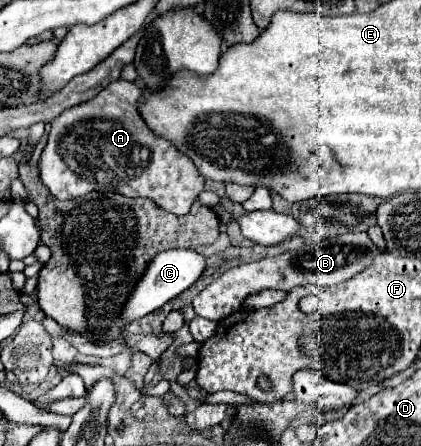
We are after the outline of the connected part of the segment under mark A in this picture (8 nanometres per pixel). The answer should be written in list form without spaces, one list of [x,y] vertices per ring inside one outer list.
[[[115,80],[107,88],[103,88],[95,98],[67,108],[63,114],[51,120],[51,132],[47,146],[43,148],[39,170],[43,184],[51,190],[51,194],[59,200],[71,200],[77,196],[85,196],[93,190],[97,192],[119,192],[131,198],[151,198],[159,208],[183,216],[189,212],[195,198],[205,190],[205,178],[199,176],[193,162],[175,150],[167,140],[155,136],[147,124],[143,122],[137,100],[141,98],[141,88],[135,82]]]

